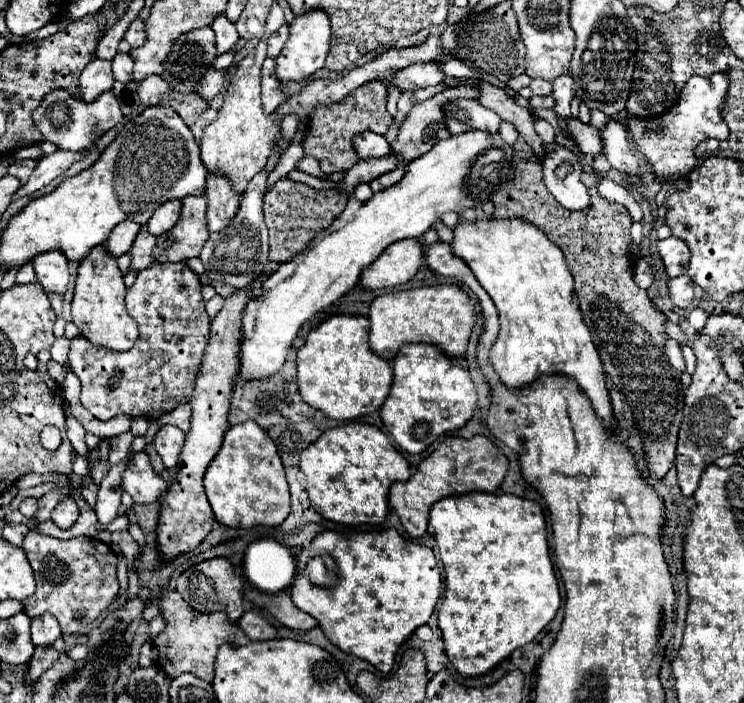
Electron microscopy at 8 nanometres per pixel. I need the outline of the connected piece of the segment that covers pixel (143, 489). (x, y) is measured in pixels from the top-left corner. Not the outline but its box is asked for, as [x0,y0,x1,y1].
[123,452,167,504]

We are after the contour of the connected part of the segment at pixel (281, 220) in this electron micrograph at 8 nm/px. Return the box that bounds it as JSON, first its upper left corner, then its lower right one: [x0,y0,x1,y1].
[265,176,347,262]

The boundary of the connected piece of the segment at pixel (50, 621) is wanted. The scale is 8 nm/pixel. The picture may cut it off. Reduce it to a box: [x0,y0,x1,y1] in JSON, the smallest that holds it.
[31,614,61,646]

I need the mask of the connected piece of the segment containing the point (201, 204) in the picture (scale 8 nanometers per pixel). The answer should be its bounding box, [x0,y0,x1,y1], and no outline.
[153,196,209,262]

